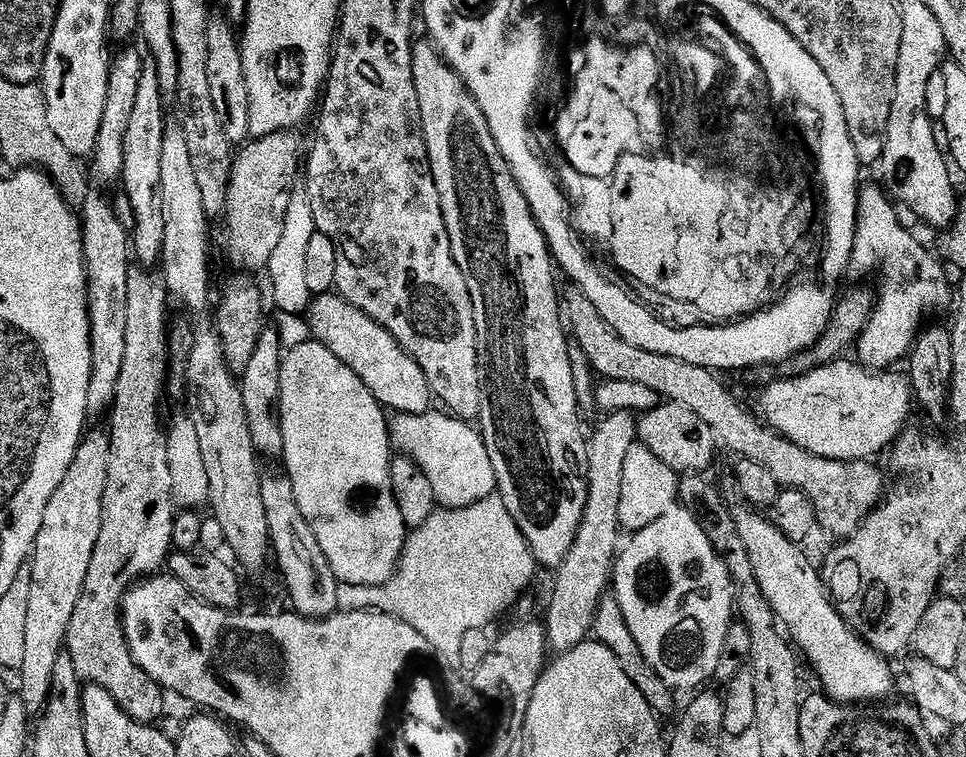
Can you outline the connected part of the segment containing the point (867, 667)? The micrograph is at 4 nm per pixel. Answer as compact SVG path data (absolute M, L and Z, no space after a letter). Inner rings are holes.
M740 502L740 505L735 505L732 508L732 517L734 526L738 526L738 538L742 538L742 546L746 546L746 554L750 554L750 566L754 566L754 578L758 578L758 586L762 590L766 602L786 632L786 627L788 627L787 635L802 656L802 651L804 651L803 659L805 661L808 659L812 663L812 668L816 671L817 678L820 679L819 687L831 700L841 704L863 705L865 702L883 701L880 699L892 692L892 668L888 665L891 663L871 648L863 638L857 636L855 630L842 619L839 610L829 597L828 589L817 565L815 568L808 561L807 554L800 549L803 547L790 538L786 538L786 534L782 534L782 530L778 530L763 511L757 510L747 503Z

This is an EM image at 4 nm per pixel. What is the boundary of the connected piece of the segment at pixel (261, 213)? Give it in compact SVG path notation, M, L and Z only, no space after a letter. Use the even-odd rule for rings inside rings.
M289 130L275 132L270 136L261 136L245 143L235 153L226 194L226 206L224 207L224 216L226 221L228 220L228 225L224 228L224 248L228 251L229 258L244 271L241 273L252 274L248 272L256 272L259 268L260 271L267 269L270 254L274 254L278 241L282 239L286 226L286 214L294 195L292 187L296 184L296 171L299 168L301 171L302 168L300 140L296 135L295 131Z

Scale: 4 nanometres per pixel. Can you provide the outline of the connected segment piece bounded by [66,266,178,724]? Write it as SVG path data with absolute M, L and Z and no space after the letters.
M133 266L126 282L126 354L122 358L122 375L110 409L112 430L109 435L109 472L106 474L105 494L102 498L101 533L90 558L81 596L70 618L66 655L74 662L81 681L97 684L120 703L132 720L152 724L164 712L165 689L153 682L134 662L124 637L122 605L124 595L137 582L151 578L167 565L173 551L172 523L178 515L170 486L170 458L165 425L160 425L160 395L168 378L168 304L170 297L163 275L144 266Z

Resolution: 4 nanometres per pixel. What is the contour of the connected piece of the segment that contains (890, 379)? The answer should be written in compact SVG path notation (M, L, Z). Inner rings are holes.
M848 358L836 359L832 364L827 364L822 368L816 368L813 372L806 373L804 376L794 377L791 380L777 378L773 380L771 384L761 387L757 392L760 393L756 396L754 411L773 432L778 432L780 435L785 436L790 442L802 446L802 450L806 450L810 454L818 454L822 458L830 458L831 460L871 461L873 458L876 458L872 456L878 455L883 448L891 449L896 441L905 435L907 428L904 427L908 424L908 415L911 414L912 408L914 409L914 395L907 375L902 374L902 376L899 376L896 370L869 370L859 363L853 362L853 364L851 364Z

